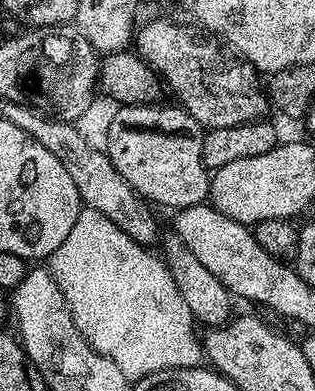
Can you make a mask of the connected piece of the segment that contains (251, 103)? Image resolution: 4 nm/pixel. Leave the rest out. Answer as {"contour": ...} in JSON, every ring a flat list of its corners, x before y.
{"contour":[[156,17,145,25,143,22,134,33,135,52,139,53,142,60,160,76,161,81,171,92,172,89,176,92,176,97,180,100,177,102,205,130,247,125,261,120,265,116,264,112,270,109,270,102,262,88,262,81,256,68,235,56,227,57,224,54,225,46,215,36,205,35,195,24,187,24,167,21,164,17]]}

